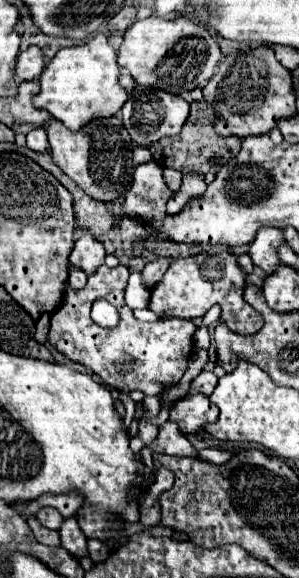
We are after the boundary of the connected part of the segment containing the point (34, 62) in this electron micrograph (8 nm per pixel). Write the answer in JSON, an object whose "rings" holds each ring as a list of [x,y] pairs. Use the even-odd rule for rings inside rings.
{"rings":[[[30,46],[28,50],[18,54],[18,64],[16,64],[16,82],[26,82],[26,80],[38,80],[44,68],[44,56],[38,46]]]}

